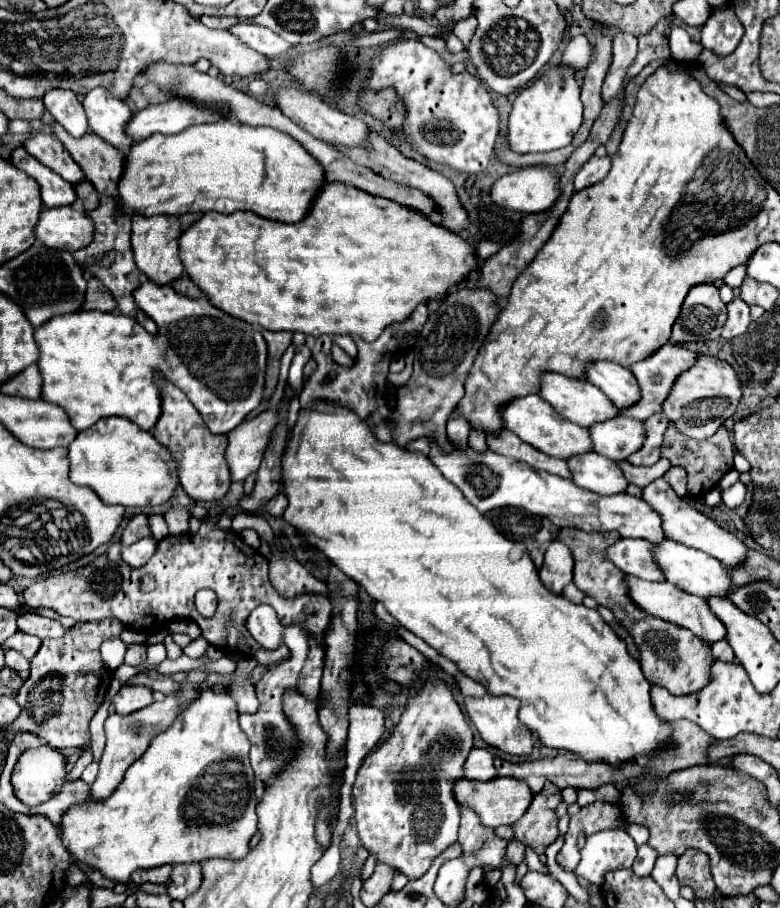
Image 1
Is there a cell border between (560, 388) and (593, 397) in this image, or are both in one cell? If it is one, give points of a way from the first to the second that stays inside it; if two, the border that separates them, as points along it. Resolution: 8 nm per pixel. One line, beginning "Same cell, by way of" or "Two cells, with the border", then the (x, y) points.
Same cell, by way of (576, 396)

